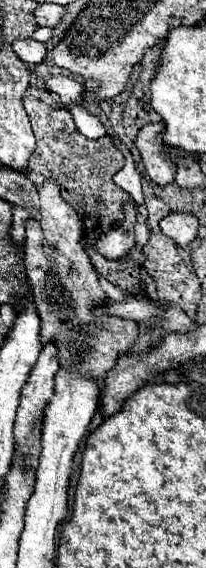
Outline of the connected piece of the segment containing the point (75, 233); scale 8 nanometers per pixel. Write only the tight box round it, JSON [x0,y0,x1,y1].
[24,182,138,380]

